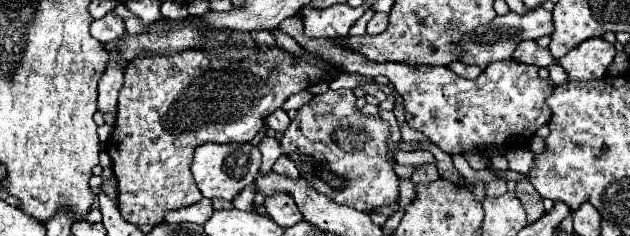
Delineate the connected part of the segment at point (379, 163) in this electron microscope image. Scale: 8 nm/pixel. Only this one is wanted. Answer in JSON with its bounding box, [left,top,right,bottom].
[281,88,399,212]

